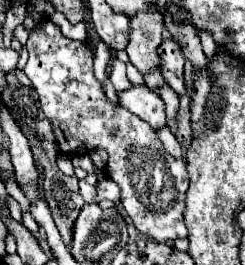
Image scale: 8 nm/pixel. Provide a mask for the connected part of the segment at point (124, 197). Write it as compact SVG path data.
M45 18L29 30L27 52L29 60L23 72L39 94L41 110L53 126L59 150L75 156L103 148L109 154L107 174L121 186L121 204L135 228L157 242L185 238L187 226L183 222L183 212L189 186L185 160L167 154L149 124L109 102L101 82L93 74L93 58L87 44L65 38L61 28Z

